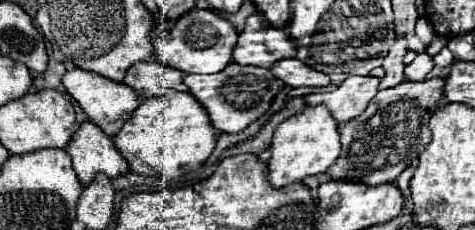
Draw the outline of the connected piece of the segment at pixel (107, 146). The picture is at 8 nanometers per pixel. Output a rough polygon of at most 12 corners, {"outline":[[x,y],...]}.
{"outline":[[90,120],[66,152],[82,184],[128,172],[112,140]]}

